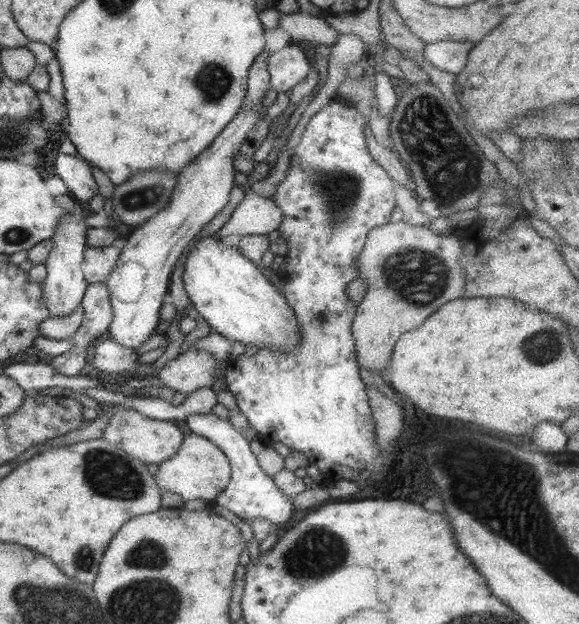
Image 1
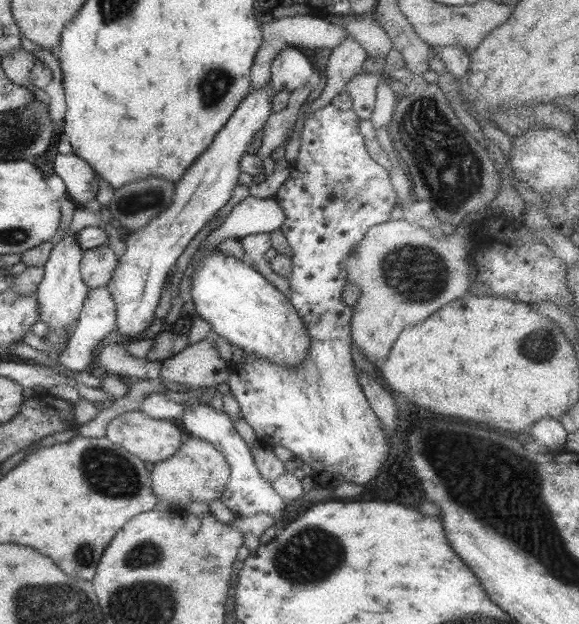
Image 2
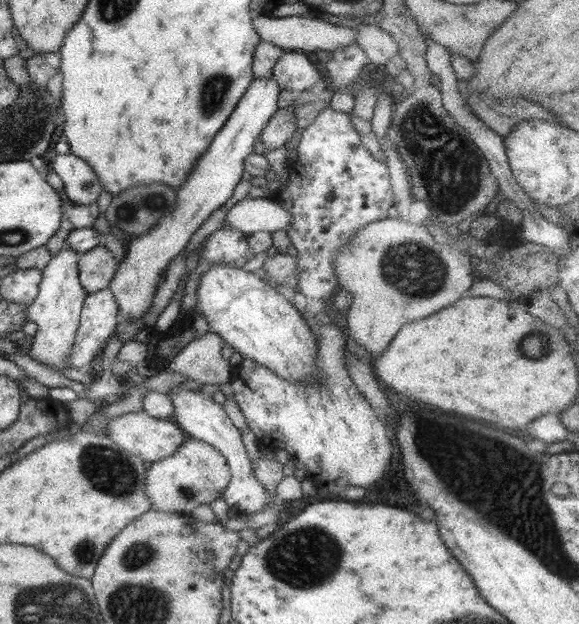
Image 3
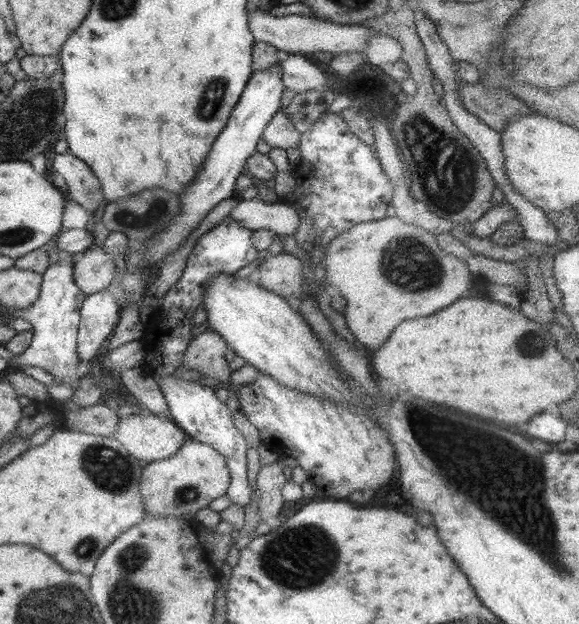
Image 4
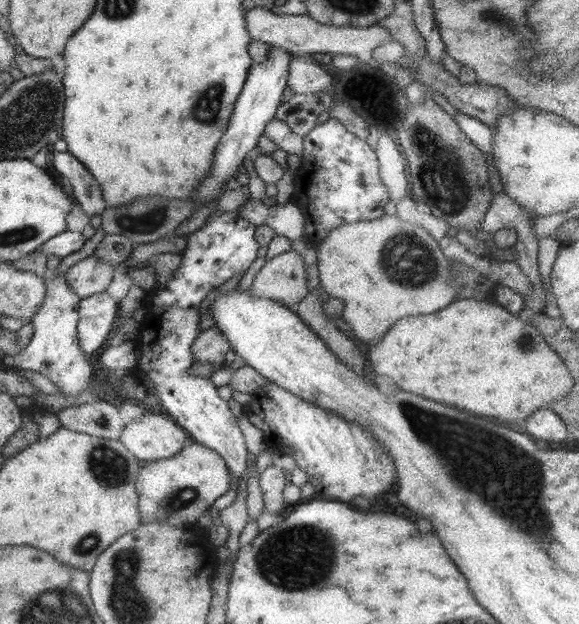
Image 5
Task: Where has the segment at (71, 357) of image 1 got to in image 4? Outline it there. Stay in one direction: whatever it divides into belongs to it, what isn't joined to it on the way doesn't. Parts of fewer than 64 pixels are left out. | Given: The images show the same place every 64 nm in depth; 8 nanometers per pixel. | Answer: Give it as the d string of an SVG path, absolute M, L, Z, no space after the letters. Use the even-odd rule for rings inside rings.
M108 289L84 299L77 338L77 356L83 364L88 365L107 345L119 322L121 306Z

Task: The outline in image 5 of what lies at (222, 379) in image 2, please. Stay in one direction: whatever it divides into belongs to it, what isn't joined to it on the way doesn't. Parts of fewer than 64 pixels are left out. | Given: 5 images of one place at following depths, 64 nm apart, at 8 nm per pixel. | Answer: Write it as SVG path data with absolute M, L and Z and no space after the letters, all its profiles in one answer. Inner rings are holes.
M218 326L200 332L191 349L193 360L196 363L209 364L213 367L213 373L226 368L225 355L230 351L231 345Z

